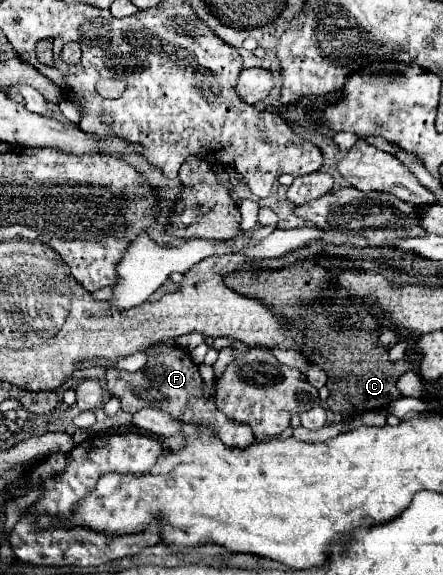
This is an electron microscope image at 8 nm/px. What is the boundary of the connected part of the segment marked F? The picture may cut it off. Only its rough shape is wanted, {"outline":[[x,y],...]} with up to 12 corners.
{"outline":[[183,348],[107,370],[123,412],[157,408],[245,448],[252,430],[215,408]]}

